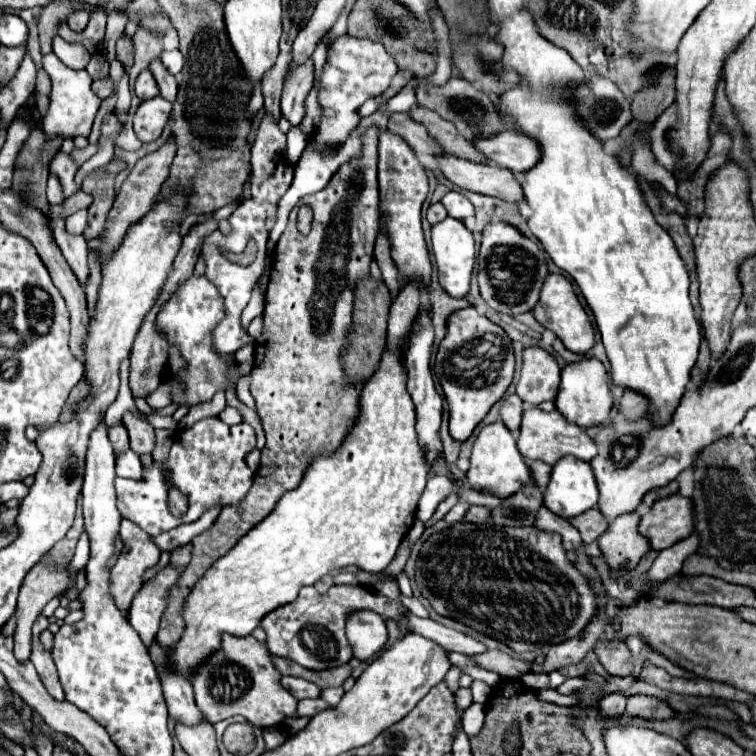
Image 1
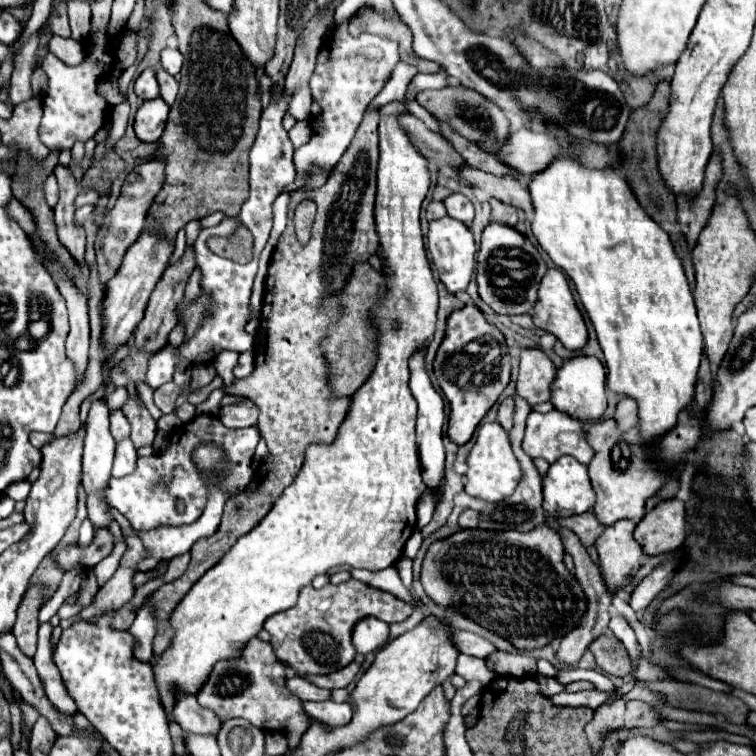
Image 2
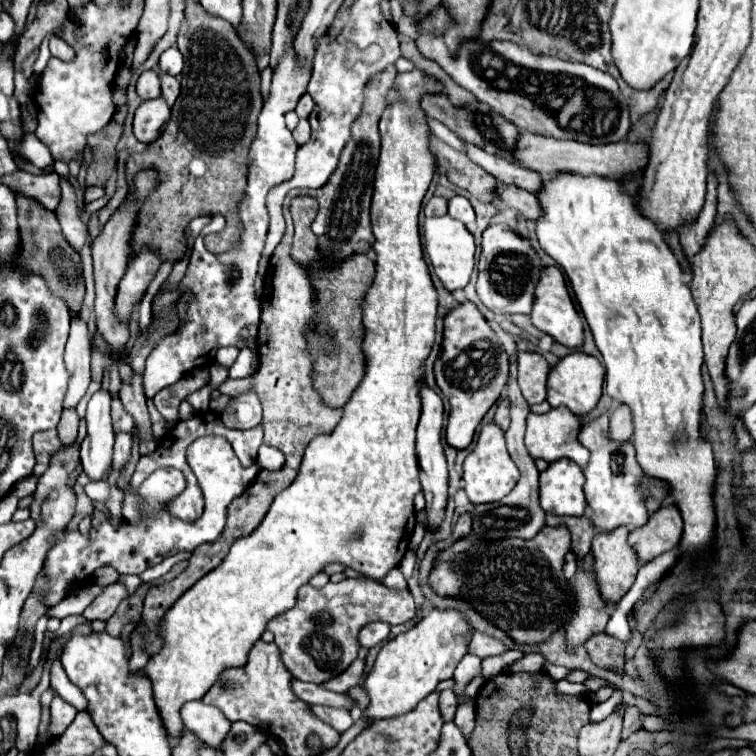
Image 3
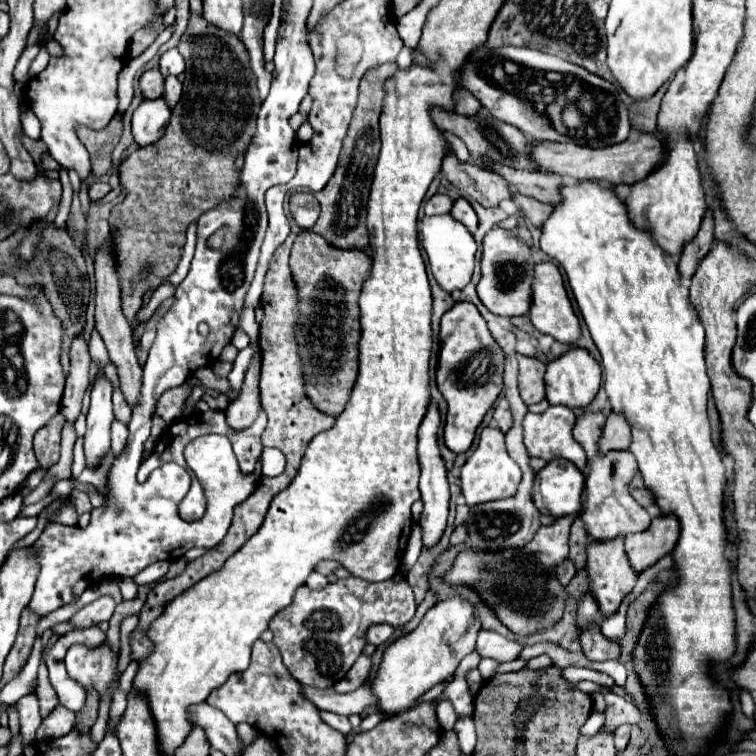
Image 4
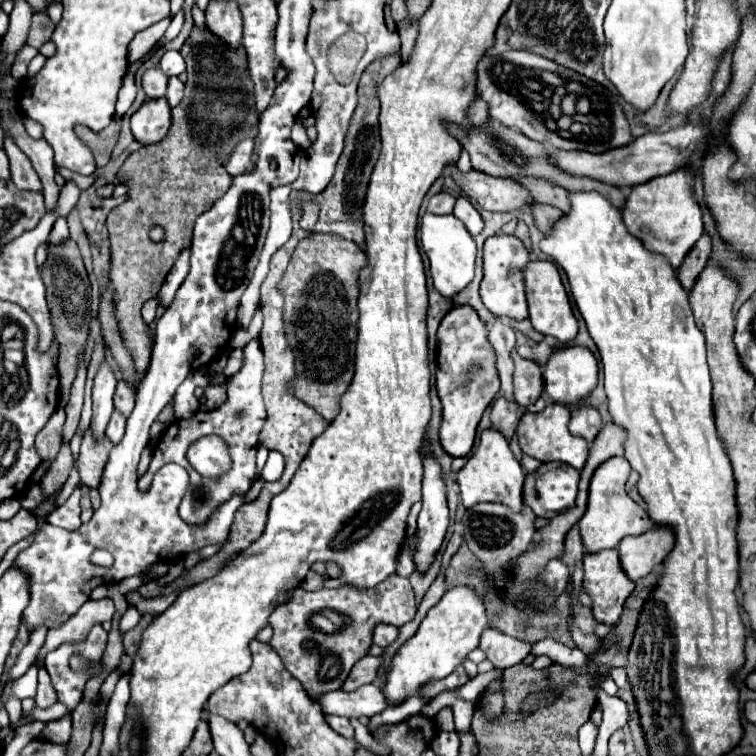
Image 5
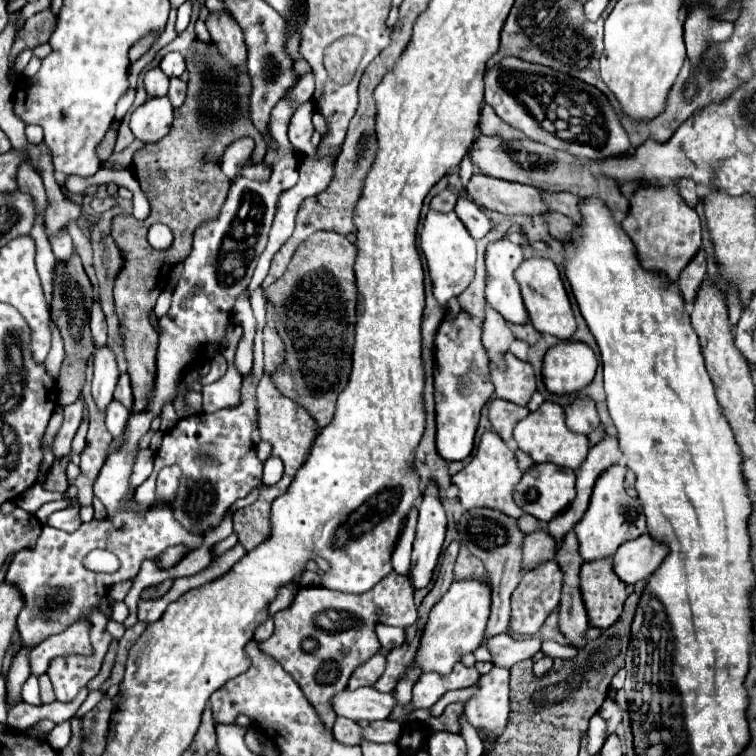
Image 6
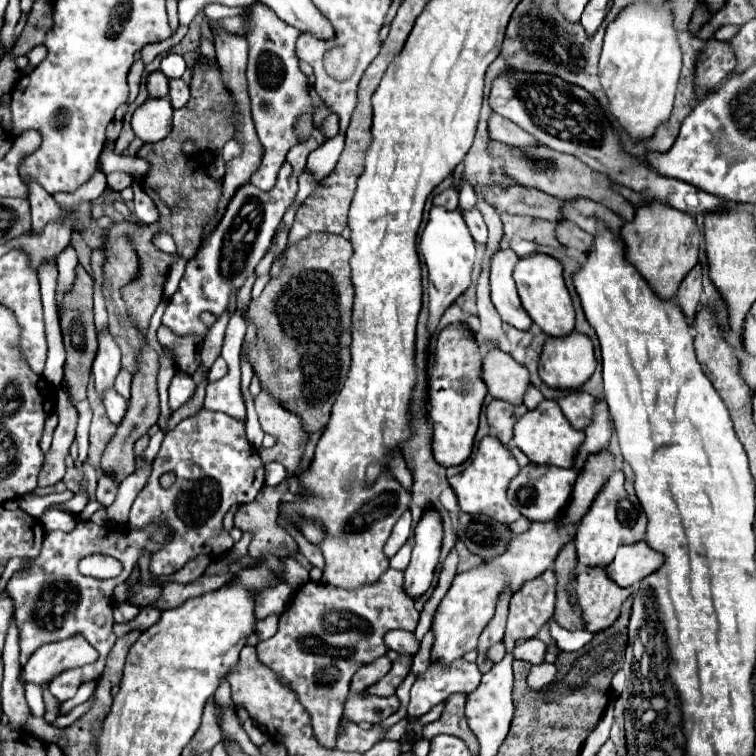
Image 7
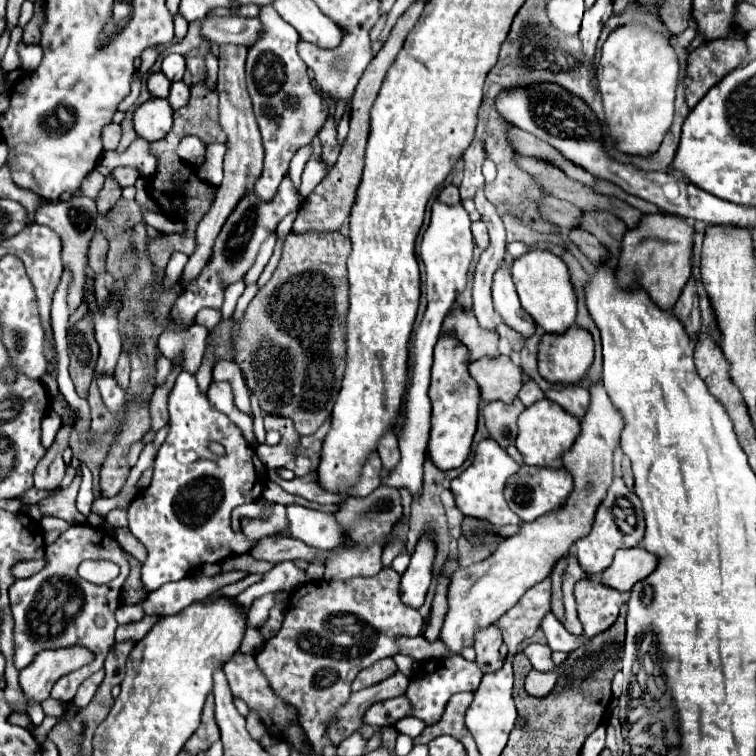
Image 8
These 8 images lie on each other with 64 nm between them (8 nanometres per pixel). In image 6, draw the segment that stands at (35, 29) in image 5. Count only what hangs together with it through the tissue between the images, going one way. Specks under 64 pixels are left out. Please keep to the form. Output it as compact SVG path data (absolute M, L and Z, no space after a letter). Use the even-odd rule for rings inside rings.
M50 8L44 10L44 12L34 14L32 18L26 20L26 24L24 24L24 28L20 30L18 40L14 42L12 52L10 52L10 78L12 78L12 80L16 80L16 74L14 74L14 70L12 70L16 54L22 52L24 48L34 50L36 46L48 42L48 38L52 36L54 28L56 28L56 16L50 12Z

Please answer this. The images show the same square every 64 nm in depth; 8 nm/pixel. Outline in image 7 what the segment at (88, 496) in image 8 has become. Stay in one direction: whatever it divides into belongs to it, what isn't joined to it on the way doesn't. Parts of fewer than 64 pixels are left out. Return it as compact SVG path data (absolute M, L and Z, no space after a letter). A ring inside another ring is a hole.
M80 491L76 493L72 499L64 503L53 504L47 510L65 509L73 513L80 513L81 511L83 511L83 509L85 508L88 502L89 501L88 501L87 493L84 491Z

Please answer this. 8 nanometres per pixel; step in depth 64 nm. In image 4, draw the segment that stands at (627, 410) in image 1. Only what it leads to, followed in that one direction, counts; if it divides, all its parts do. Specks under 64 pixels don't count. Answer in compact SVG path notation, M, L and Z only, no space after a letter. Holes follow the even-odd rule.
M612 412L608 416L604 434L600 438L600 450L602 452L608 452L608 450L628 448L630 446L630 438L632 438L632 432L630 432L630 426L628 426L624 414Z

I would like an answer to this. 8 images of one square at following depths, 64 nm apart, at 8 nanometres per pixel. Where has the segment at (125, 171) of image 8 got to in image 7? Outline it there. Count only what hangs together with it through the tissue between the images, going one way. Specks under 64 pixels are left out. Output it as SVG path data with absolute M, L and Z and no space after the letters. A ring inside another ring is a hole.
M112 172L112 174L106 176L106 180L108 180L108 186L110 186L112 190L120 192L120 190L124 190L124 188L130 186L132 176L130 176L130 174L124 174L124 172Z

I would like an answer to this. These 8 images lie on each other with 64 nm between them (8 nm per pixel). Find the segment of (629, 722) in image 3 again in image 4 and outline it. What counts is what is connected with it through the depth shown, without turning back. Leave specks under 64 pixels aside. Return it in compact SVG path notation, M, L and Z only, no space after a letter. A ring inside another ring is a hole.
M622 724L616 728L616 750L624 750L624 746L630 740L630 732L632 732L630 724Z

